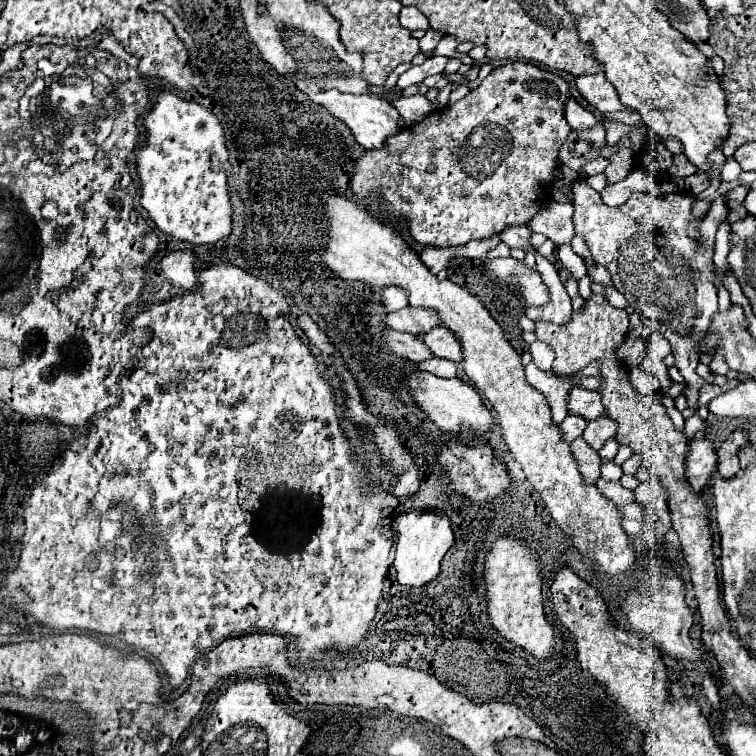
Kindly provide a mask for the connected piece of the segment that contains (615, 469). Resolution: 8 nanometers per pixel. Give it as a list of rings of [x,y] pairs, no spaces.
[[[603,460],[601,462],[601,476],[607,480],[619,480],[623,476],[623,470],[613,460]]]

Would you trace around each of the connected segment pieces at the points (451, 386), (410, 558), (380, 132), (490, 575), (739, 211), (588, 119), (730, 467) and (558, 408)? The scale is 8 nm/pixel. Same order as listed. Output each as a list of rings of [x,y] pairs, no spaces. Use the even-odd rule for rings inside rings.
[[[417,372],[417,374],[411,374],[407,378],[407,386],[409,386],[409,392],[413,394],[413,400],[445,432],[465,434],[465,438],[475,440],[475,438],[489,434],[495,426],[495,416],[483,404],[479,392],[471,384],[467,384],[459,378],[439,378],[431,372]]]
[[[411,510],[395,518],[393,530],[397,530],[397,556],[393,566],[397,570],[399,584],[417,588],[431,582],[439,574],[443,556],[455,542],[451,518],[443,510]]]
[[[295,80],[295,84],[297,84],[299,90],[307,92],[307,96],[309,96],[313,102],[325,106],[333,116],[337,116],[339,120],[343,120],[343,122],[351,128],[355,140],[357,140],[365,150],[373,150],[373,148],[385,146],[385,140],[387,140],[389,136],[395,136],[395,134],[401,130],[401,128],[399,128],[399,118],[401,118],[401,116],[399,116],[399,112],[397,112],[385,98],[379,98],[379,96],[365,96],[365,94],[363,94],[363,96],[343,94],[343,92],[339,92],[339,90],[321,92],[317,84],[307,84],[307,82],[301,82],[301,80]]]
[[[497,538],[485,562],[487,562],[485,582],[487,582],[491,624],[507,640],[525,648],[533,656],[545,660],[553,648],[553,630],[545,620],[541,598],[541,572],[535,564],[535,558],[529,554],[529,548],[509,538]]]
[[[725,194],[725,200],[727,200],[725,206],[727,206],[727,222],[729,222],[729,224],[735,224],[737,220],[743,220],[743,218],[749,216],[749,212],[747,212],[747,208],[745,208],[743,202],[729,200],[727,194]]]
[[[569,98],[565,104],[565,118],[569,122],[569,126],[573,130],[589,130],[591,126],[597,126],[599,120],[595,118],[595,114],[587,108],[583,108],[577,100]]]
[[[735,430],[717,450],[719,454],[719,470],[717,474],[721,478],[733,478],[735,472],[739,472],[739,448],[743,448],[743,444],[747,444],[747,438],[741,430]]]
[[[533,362],[527,364],[525,376],[531,386],[535,386],[537,390],[541,390],[545,394],[545,398],[551,406],[551,412],[553,412],[553,422],[561,424],[561,420],[567,416],[567,394],[571,390],[573,382],[557,378],[553,372],[543,372]]]

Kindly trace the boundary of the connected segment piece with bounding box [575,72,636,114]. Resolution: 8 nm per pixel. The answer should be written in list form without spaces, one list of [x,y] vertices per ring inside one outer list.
[[[603,72],[577,76],[575,84],[577,84],[579,92],[583,94],[583,98],[589,104],[593,104],[603,114],[609,114],[609,112],[617,112],[623,109],[636,112],[636,110],[619,102],[619,96],[615,94],[615,88],[611,86],[611,82],[607,82],[607,78],[603,78]]]

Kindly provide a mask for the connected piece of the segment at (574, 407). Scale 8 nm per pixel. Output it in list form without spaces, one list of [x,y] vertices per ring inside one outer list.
[[[575,386],[569,394],[569,412],[581,414],[585,420],[595,420],[597,416],[605,414],[599,392],[581,386]]]

